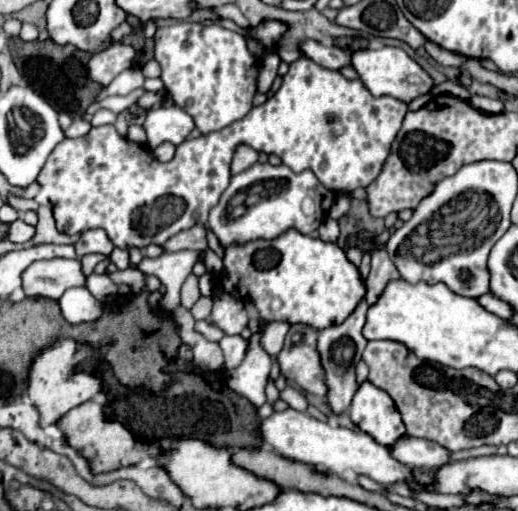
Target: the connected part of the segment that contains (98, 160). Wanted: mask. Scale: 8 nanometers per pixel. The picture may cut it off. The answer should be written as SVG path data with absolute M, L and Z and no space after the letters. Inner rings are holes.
M305 56L289 64L289 72L283 76L281 88L261 106L251 108L251 112L235 120L231 126L205 134L201 138L187 138L177 146L175 158L171 162L159 162L145 144L133 144L121 134L115 126L91 128L85 136L65 138L55 146L43 170L37 176L37 184L43 186L47 198L53 206L53 216L57 230L63 234L81 234L85 230L101 228L107 232L113 246L121 250L139 248L143 250L149 244L163 246L171 236L191 226L205 226L209 210L217 204L223 190L229 186L229 164L235 152L235 146L247 144L259 152L277 154L283 164L293 172L311 170L317 180L335 192L351 192L355 188L367 188L381 172L383 162L389 156L391 142L395 140L407 104L381 96L375 98L361 84L361 80L347 80L337 70L327 70Z

